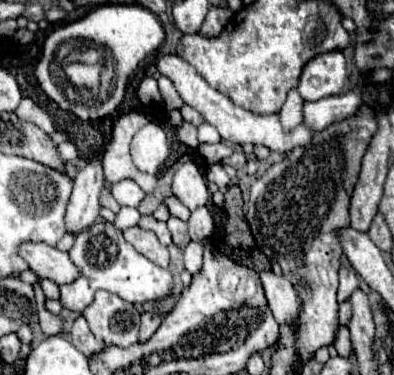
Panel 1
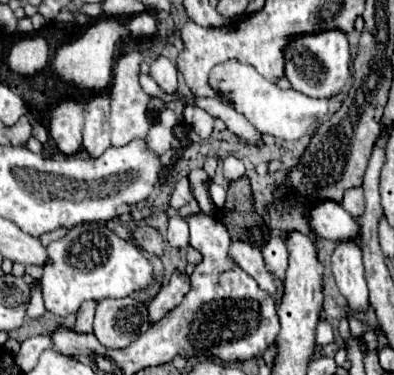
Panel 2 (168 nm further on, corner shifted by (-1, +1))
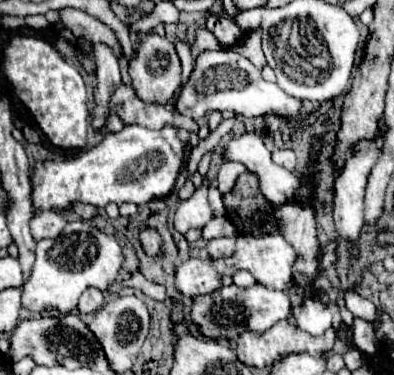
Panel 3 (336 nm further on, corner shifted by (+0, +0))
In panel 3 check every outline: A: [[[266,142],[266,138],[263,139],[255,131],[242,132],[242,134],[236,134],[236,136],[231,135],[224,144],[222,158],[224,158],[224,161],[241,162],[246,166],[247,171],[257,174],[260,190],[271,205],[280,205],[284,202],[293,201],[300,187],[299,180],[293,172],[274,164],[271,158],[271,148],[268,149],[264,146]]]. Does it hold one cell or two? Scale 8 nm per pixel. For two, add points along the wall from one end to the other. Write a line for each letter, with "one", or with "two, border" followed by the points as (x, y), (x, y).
A: one

